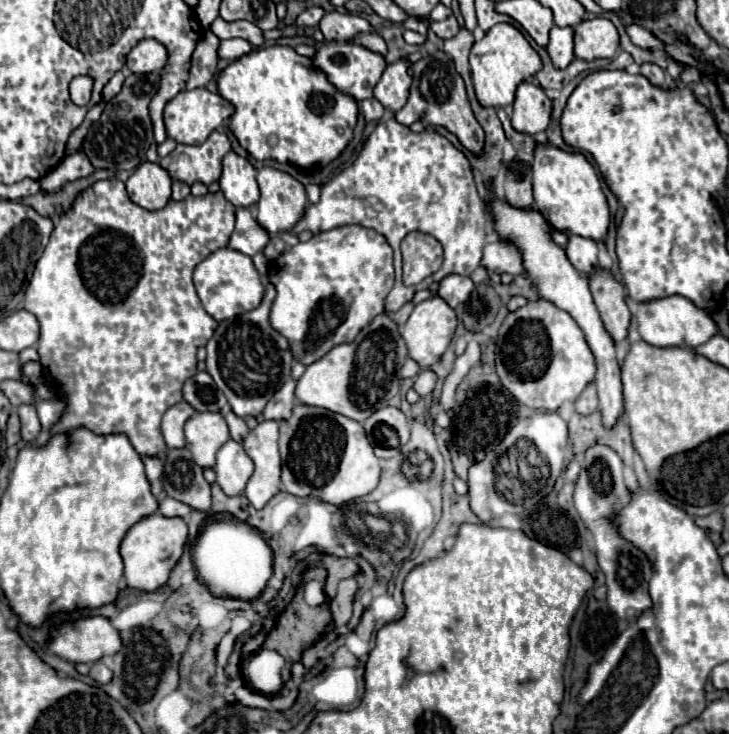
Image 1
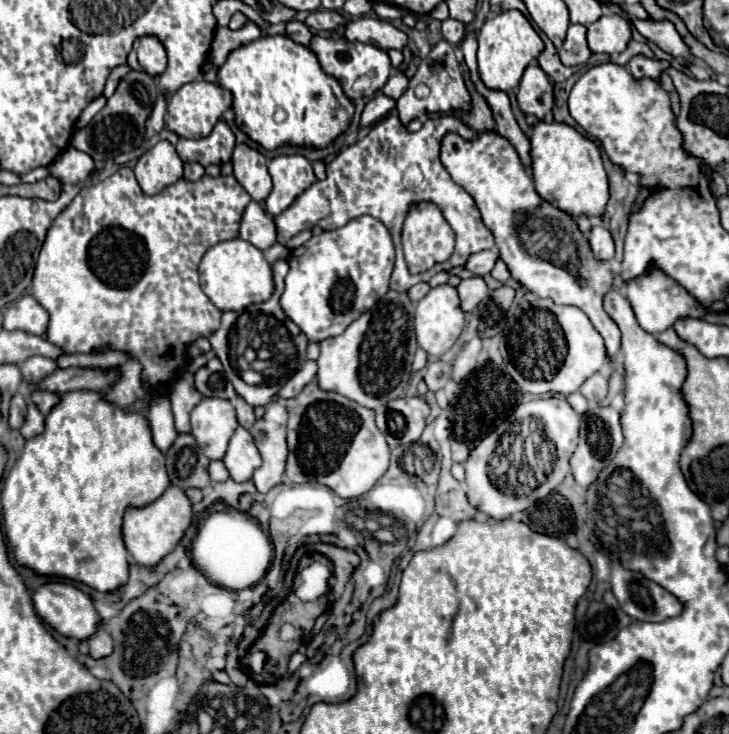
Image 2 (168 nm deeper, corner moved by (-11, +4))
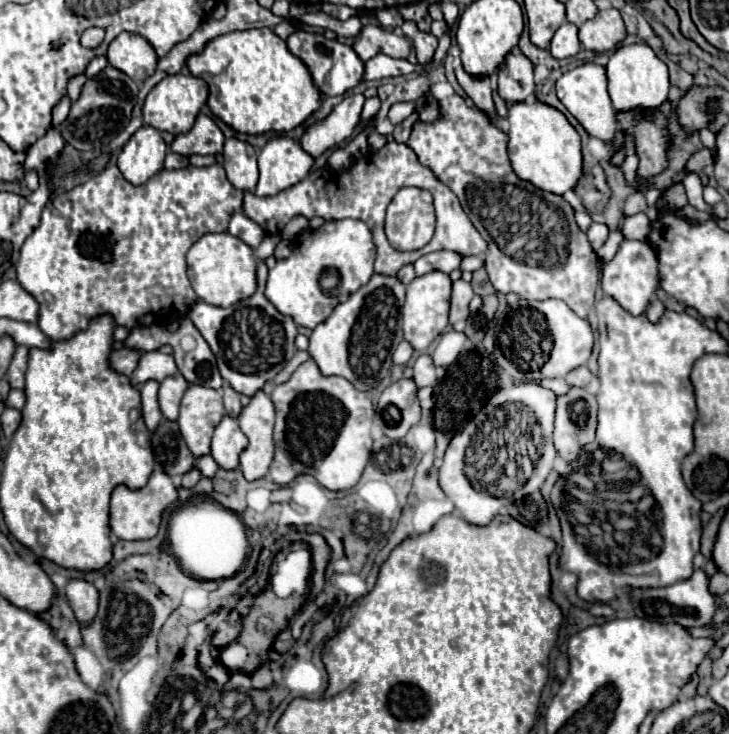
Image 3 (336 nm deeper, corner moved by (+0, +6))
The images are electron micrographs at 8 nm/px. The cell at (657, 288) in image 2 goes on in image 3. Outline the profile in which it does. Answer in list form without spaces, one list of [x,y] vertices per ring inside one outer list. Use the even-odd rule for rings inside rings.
[[[623,240],[619,244],[619,250],[613,256],[613,260],[609,260],[609,262],[605,262],[601,266],[601,288],[603,288],[603,294],[615,298],[633,316],[639,316],[639,314],[643,314],[647,310],[657,284],[659,284],[657,256],[655,256],[655,250],[647,242]]]

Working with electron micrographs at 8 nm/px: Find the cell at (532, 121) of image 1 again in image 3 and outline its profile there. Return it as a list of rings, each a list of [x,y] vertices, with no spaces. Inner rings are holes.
[[[517,48],[505,56],[505,62],[499,66],[497,76],[499,76],[497,92],[507,104],[533,98],[535,92],[533,64]]]

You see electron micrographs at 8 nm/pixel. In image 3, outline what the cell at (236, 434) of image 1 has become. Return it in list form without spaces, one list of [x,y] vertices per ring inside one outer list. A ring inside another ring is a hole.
[[[229,384],[223,386],[223,402],[225,402],[225,410],[231,418],[237,418],[241,412],[241,400],[239,400],[239,392],[235,392]]]

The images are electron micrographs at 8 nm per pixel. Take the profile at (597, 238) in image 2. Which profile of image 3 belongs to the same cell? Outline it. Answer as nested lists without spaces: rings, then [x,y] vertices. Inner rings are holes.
[[[593,222],[593,224],[589,226],[587,236],[589,236],[589,242],[591,242],[593,250],[599,250],[599,248],[605,244],[607,234],[609,234],[609,228],[607,228],[605,224],[595,224],[595,222]]]

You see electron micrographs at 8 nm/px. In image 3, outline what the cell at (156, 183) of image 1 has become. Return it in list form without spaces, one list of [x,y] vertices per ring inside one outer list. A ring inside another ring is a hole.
[[[141,126],[121,148],[117,166],[127,182],[139,186],[163,168],[165,154],[167,144],[161,134],[151,126]]]

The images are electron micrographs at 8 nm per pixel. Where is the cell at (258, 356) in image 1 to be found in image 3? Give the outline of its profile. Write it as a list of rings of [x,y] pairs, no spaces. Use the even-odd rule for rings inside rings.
[[[257,262],[257,290],[253,296],[233,304],[231,308],[219,308],[205,302],[195,302],[187,316],[195,324],[195,328],[203,334],[207,344],[211,346],[217,366],[221,370],[223,380],[227,380],[239,394],[253,396],[257,390],[263,388],[267,380],[281,370],[289,358],[297,352],[295,336],[297,326],[293,318],[281,314],[263,294],[267,280],[267,266],[265,262]]]

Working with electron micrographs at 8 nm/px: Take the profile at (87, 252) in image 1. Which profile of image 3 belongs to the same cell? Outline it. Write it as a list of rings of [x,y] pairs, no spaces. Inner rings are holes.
[[[211,164],[211,166],[205,166],[205,168],[197,168],[197,166],[187,166],[187,168],[181,168],[181,170],[161,170],[157,172],[149,182],[141,184],[141,186],[133,186],[129,184],[123,174],[119,172],[117,166],[105,166],[99,174],[95,174],[89,182],[81,184],[81,186],[75,186],[73,190],[57,196],[55,200],[51,200],[43,214],[41,214],[41,224],[27,236],[27,240],[23,242],[21,246],[21,256],[19,256],[19,262],[17,262],[17,280],[19,284],[39,302],[41,310],[39,310],[39,328],[51,338],[51,340],[67,340],[71,338],[73,334],[77,334],[77,330],[85,330],[89,326],[89,320],[99,316],[99,314],[113,314],[115,316],[115,322],[119,326],[127,326],[127,328],[135,328],[135,326],[141,326],[141,324],[153,324],[161,314],[163,310],[169,310],[167,318],[177,318],[179,314],[179,308],[189,308],[197,296],[193,292],[193,288],[189,286],[189,280],[187,280],[187,264],[185,264],[185,252],[207,232],[225,232],[227,230],[227,224],[229,224],[229,218],[233,212],[237,212],[243,204],[243,192],[237,190],[225,176],[225,170],[221,164]],[[161,276],[169,276],[169,286],[161,286],[159,284],[159,278]]]

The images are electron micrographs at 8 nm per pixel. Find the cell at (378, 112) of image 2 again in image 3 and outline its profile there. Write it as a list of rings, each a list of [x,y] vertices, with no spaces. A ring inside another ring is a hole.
[[[363,94],[345,96],[331,110],[331,114],[327,118],[307,126],[303,132],[303,142],[301,142],[303,150],[307,154],[311,154],[313,158],[317,158],[327,148],[337,146],[337,144],[345,142],[347,138],[351,138],[359,124],[359,114],[361,114],[363,102],[365,102]]]

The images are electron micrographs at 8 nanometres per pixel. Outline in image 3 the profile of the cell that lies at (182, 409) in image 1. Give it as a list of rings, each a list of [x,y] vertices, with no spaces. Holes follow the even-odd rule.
[[[181,374],[167,376],[159,386],[159,406],[167,420],[177,420],[179,416],[179,404],[189,388],[189,382]]]

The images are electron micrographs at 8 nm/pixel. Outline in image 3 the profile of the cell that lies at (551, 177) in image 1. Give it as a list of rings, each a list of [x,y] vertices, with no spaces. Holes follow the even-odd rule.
[[[539,100],[533,104],[515,102],[509,106],[507,122],[509,122],[509,132],[507,132],[509,160],[515,174],[521,180],[527,180],[537,188],[553,194],[563,194],[575,188],[575,184],[581,178],[581,164],[583,164],[581,138],[563,112]]]

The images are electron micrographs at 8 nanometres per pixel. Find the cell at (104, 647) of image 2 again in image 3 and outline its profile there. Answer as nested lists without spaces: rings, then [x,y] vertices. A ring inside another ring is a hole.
[[[69,580],[65,586],[65,596],[71,602],[75,618],[81,622],[91,622],[97,614],[99,594],[97,588],[87,580]]]

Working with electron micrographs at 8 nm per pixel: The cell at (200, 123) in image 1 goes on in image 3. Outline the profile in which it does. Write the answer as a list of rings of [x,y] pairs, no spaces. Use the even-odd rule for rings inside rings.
[[[171,74],[165,76],[159,84],[155,84],[143,102],[143,124],[153,126],[161,132],[171,132],[173,136],[181,132],[189,132],[201,106],[207,102],[209,88],[203,78],[185,76],[185,74]]]

